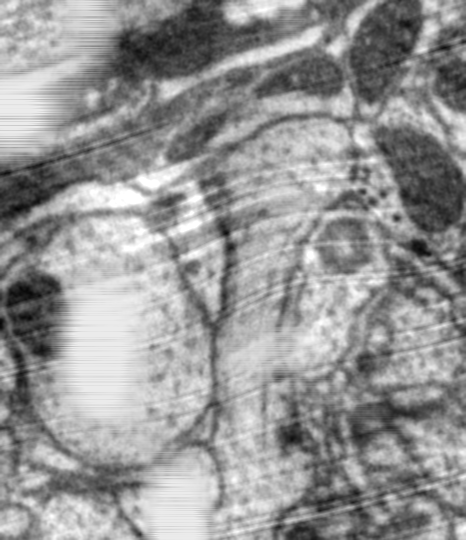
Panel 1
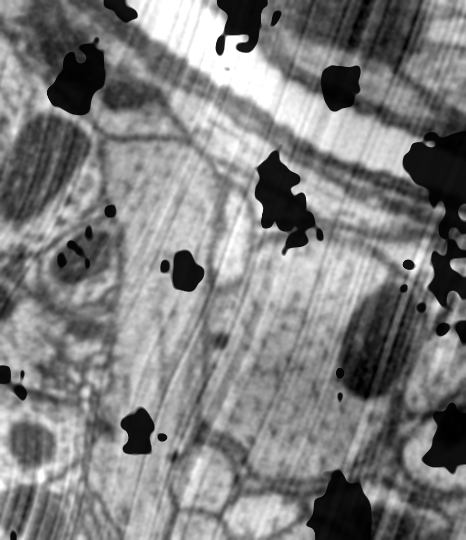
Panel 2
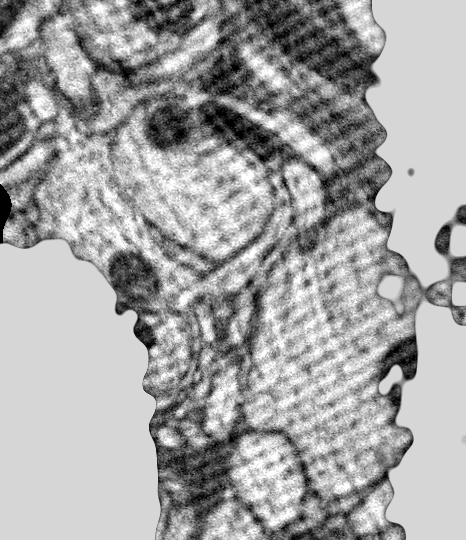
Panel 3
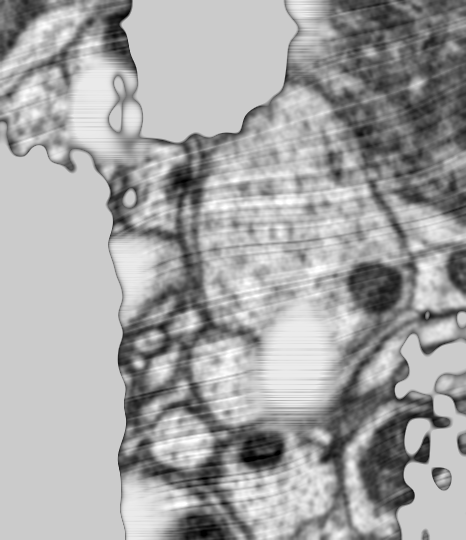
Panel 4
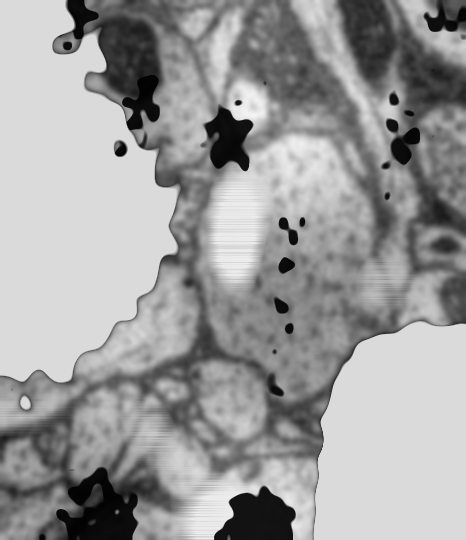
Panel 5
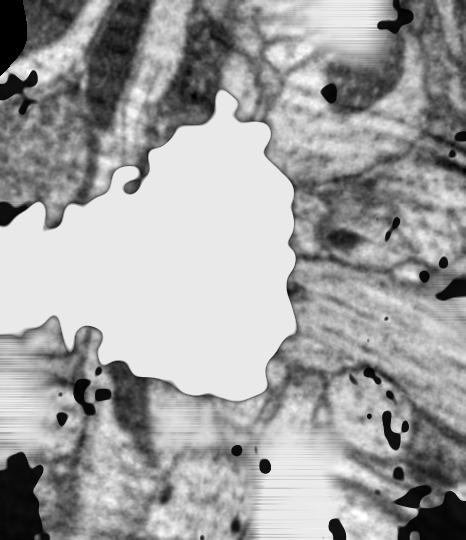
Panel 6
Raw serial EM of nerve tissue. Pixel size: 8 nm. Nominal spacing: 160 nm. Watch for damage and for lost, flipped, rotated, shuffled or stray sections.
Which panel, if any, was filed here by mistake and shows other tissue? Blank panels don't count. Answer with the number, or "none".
none

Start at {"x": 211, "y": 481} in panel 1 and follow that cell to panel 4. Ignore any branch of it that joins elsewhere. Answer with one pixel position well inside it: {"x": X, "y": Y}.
{"x": 227, "y": 373}

